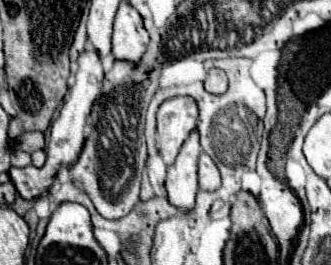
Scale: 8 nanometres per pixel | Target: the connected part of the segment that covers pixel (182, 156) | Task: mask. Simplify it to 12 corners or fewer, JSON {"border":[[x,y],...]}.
{"border":[[199,133],[167,167],[167,199],[189,213],[197,197]]}

